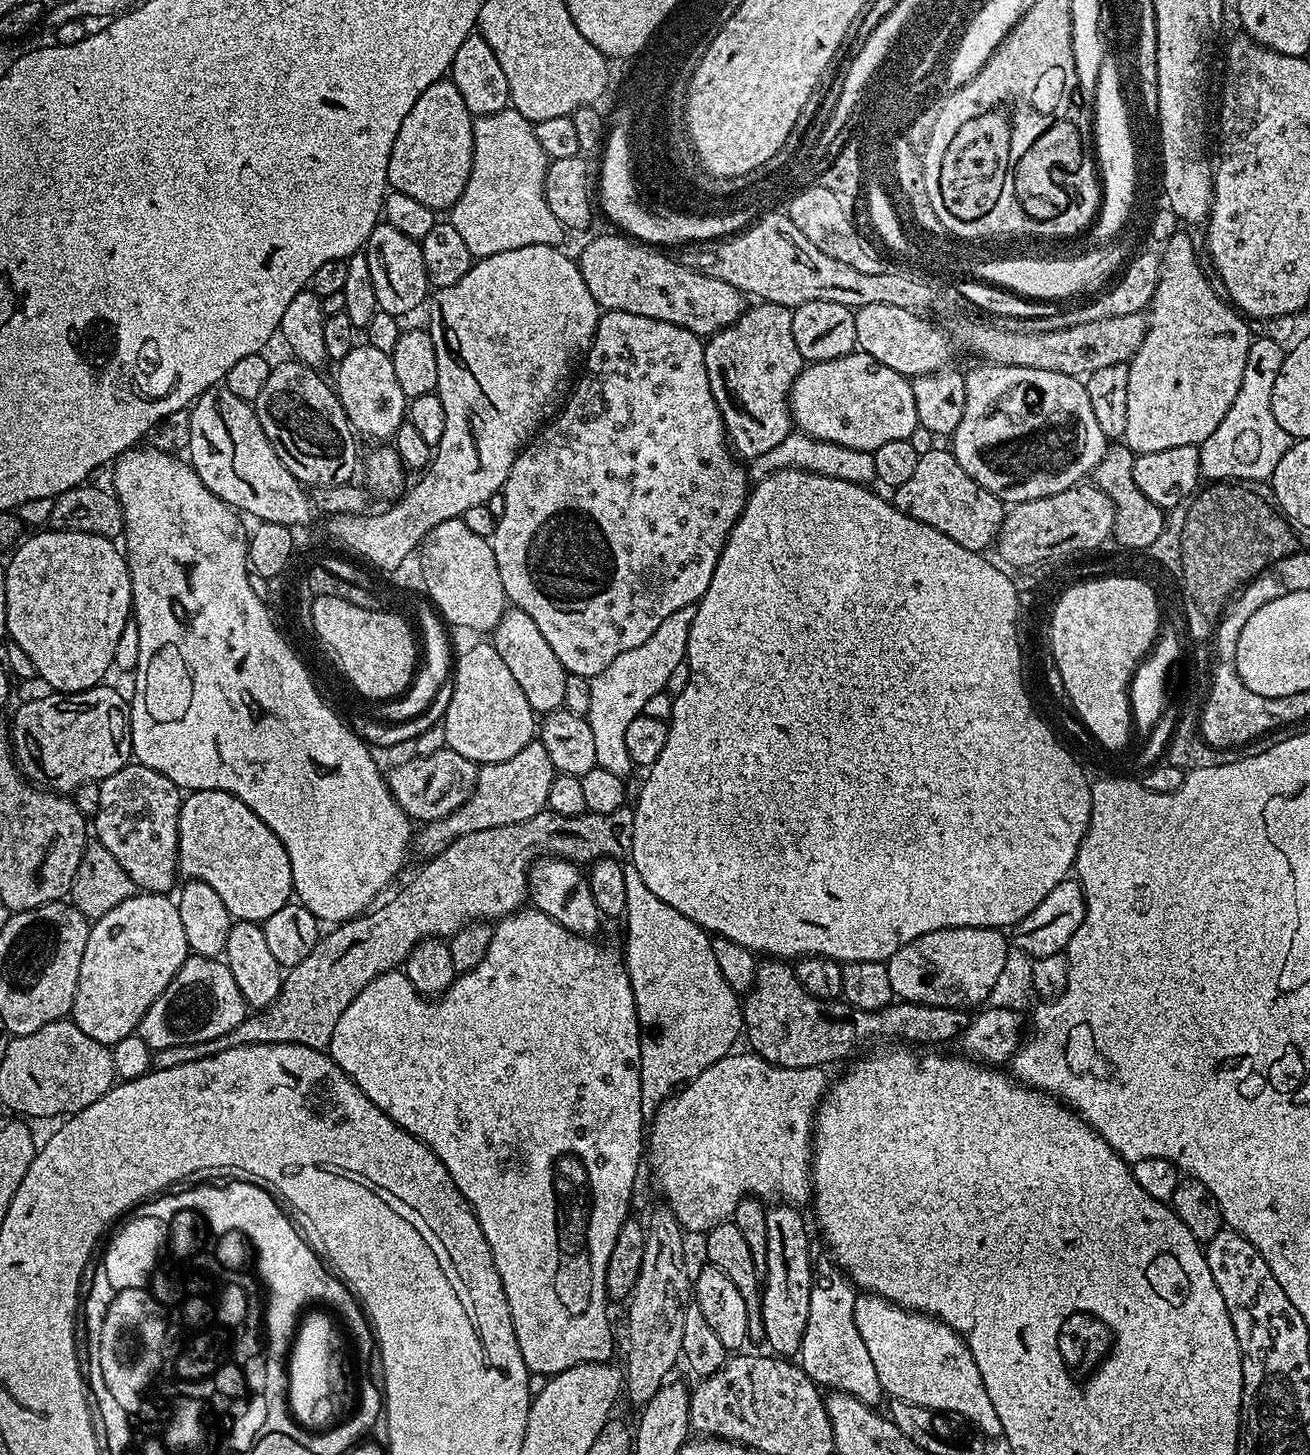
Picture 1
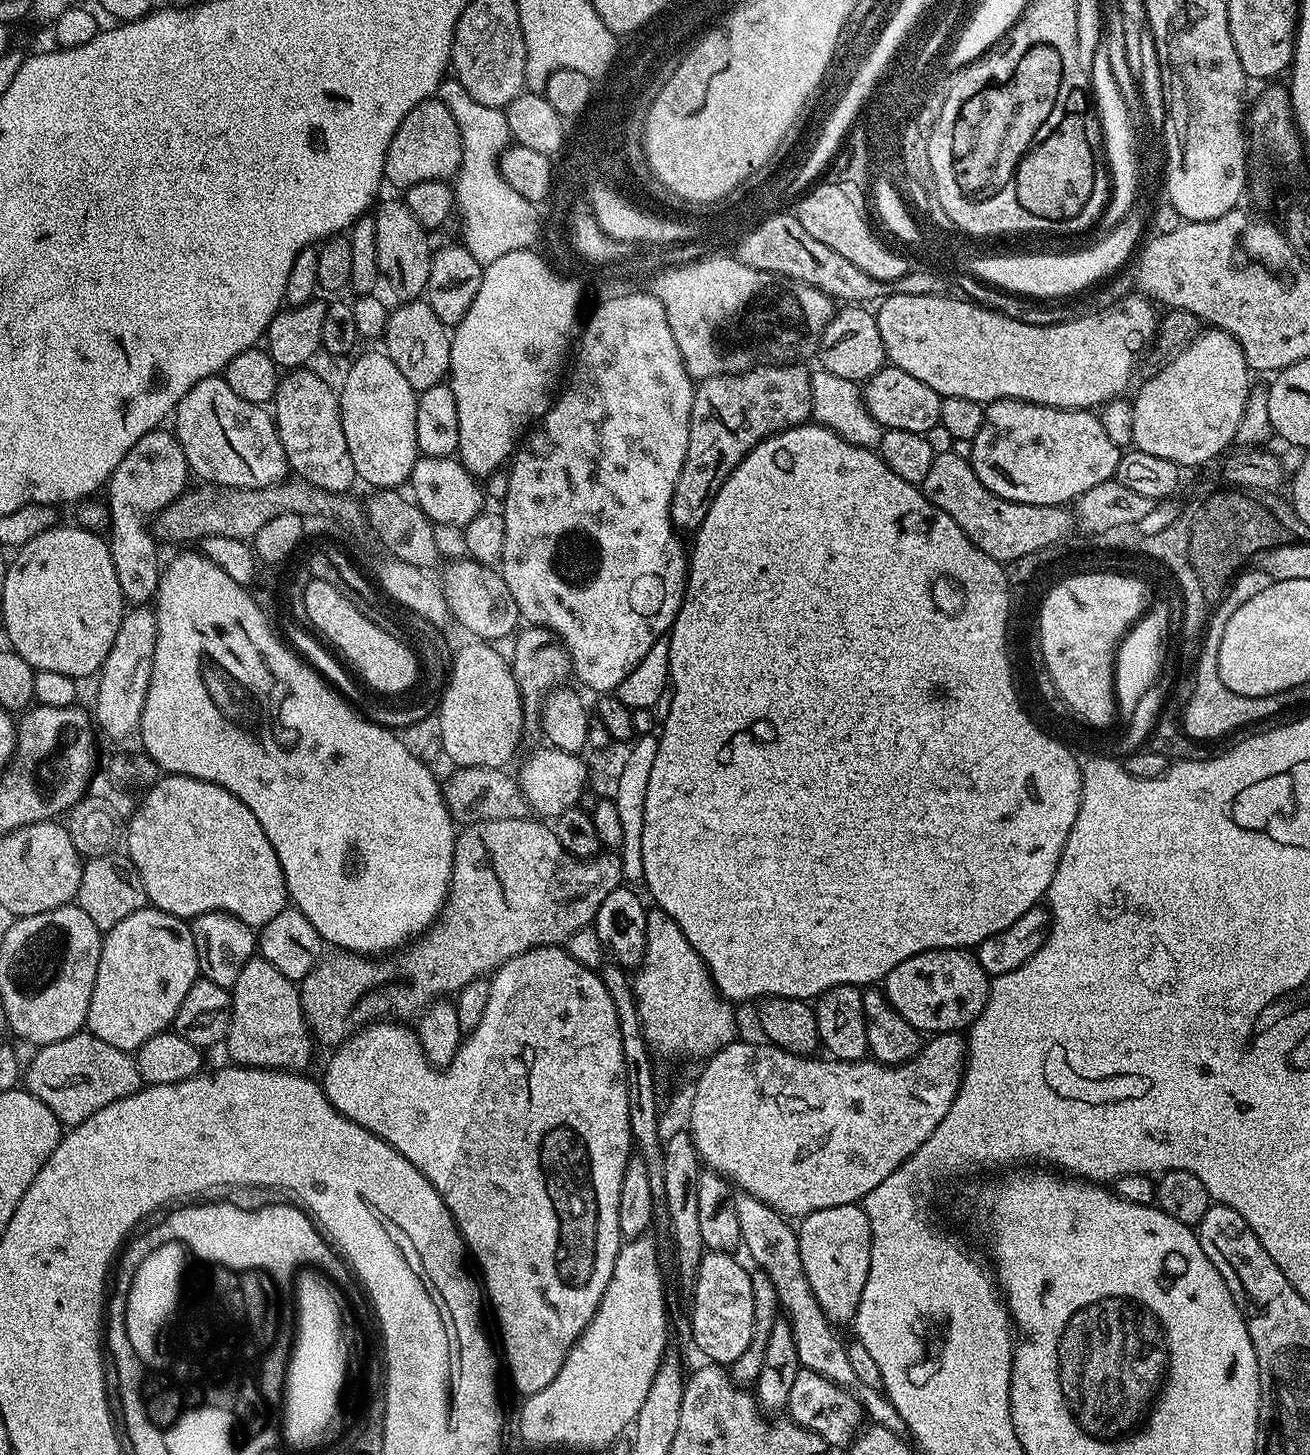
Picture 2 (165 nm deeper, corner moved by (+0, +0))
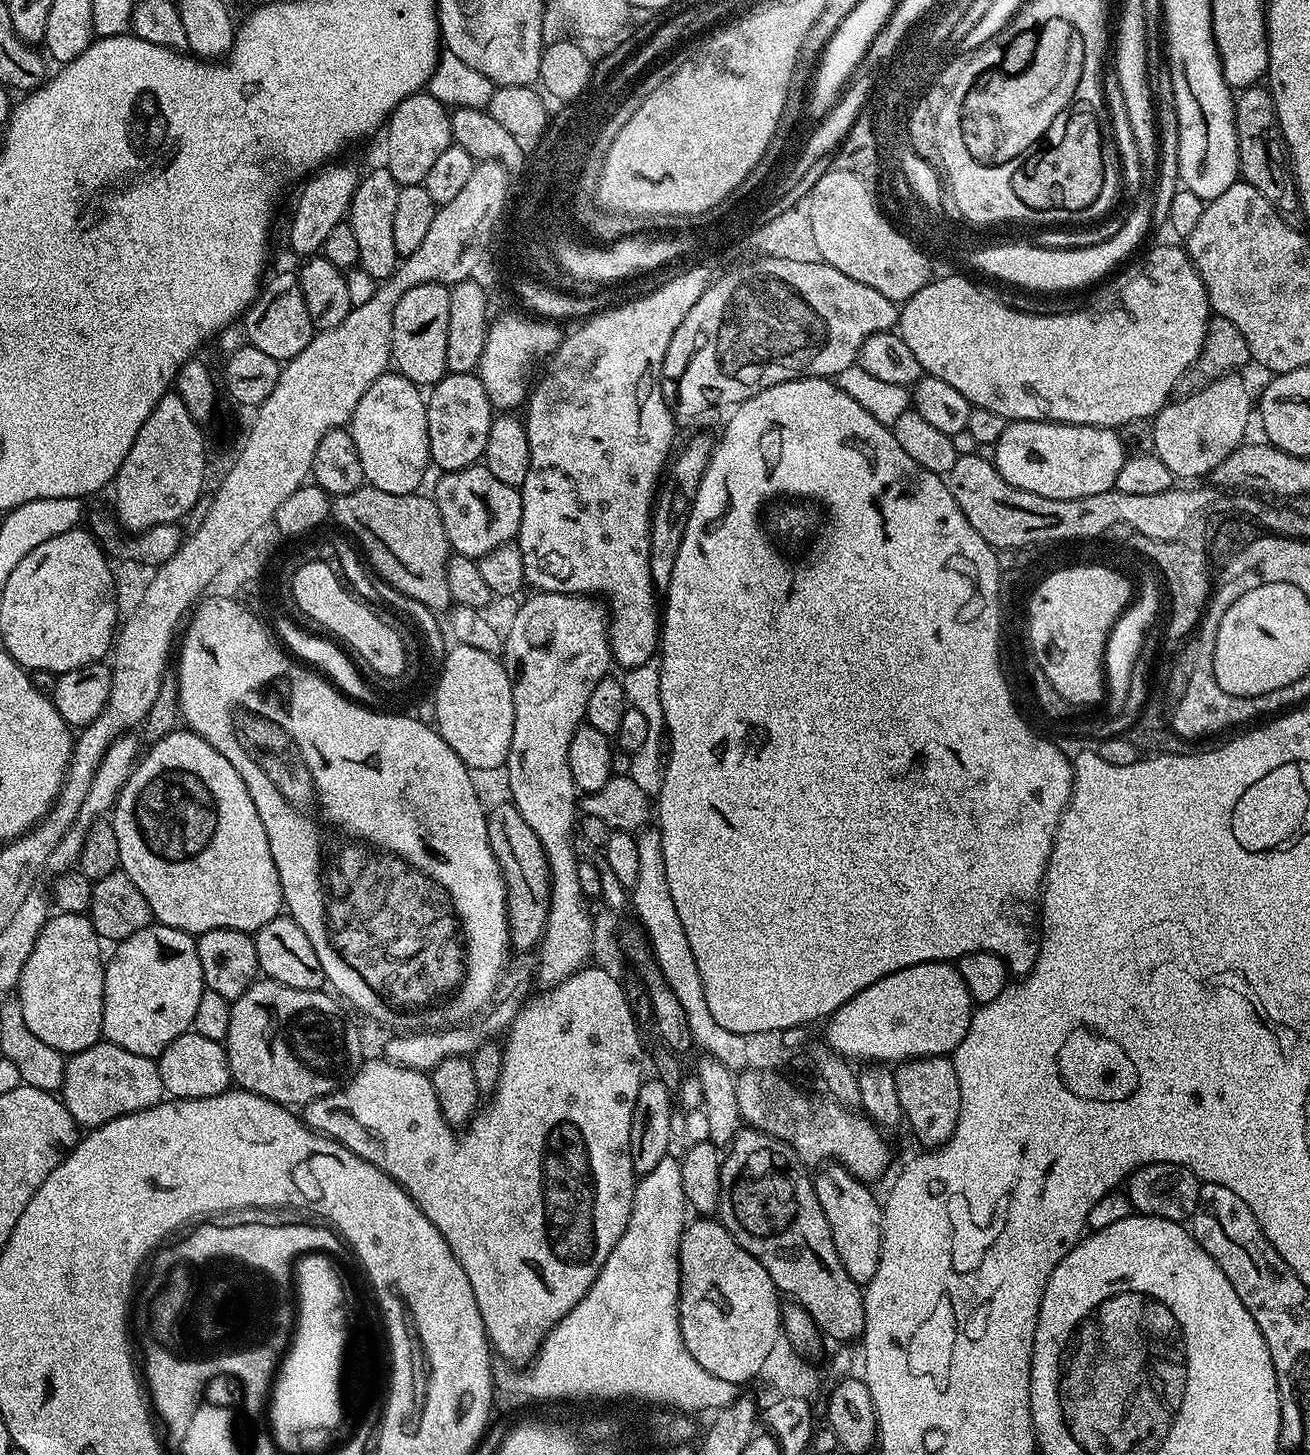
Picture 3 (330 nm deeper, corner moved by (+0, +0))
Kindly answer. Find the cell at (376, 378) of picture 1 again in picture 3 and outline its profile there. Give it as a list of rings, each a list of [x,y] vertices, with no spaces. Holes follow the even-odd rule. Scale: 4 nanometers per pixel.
[[[387,372],[378,377],[359,399],[354,414],[348,423],[348,431],[355,444],[365,481],[373,488],[388,494],[406,494],[419,489],[427,468],[430,468],[429,430],[426,426],[427,401],[419,385],[410,382],[397,372]]]

